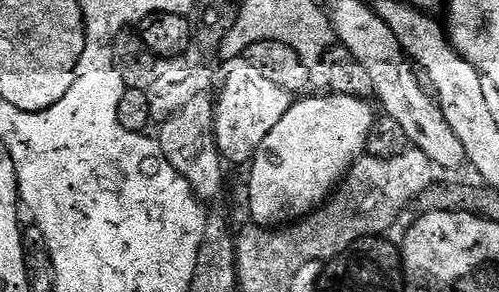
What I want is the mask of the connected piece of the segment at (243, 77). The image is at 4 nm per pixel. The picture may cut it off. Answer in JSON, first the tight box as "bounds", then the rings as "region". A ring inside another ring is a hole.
{"bounds":[213,57,295,163],"region":[[[244,57],[226,58],[220,63],[221,83],[217,86],[213,103],[213,128],[217,147],[226,163],[252,163],[254,154],[267,140],[267,132],[279,124],[295,101],[294,95],[271,84]]]}

